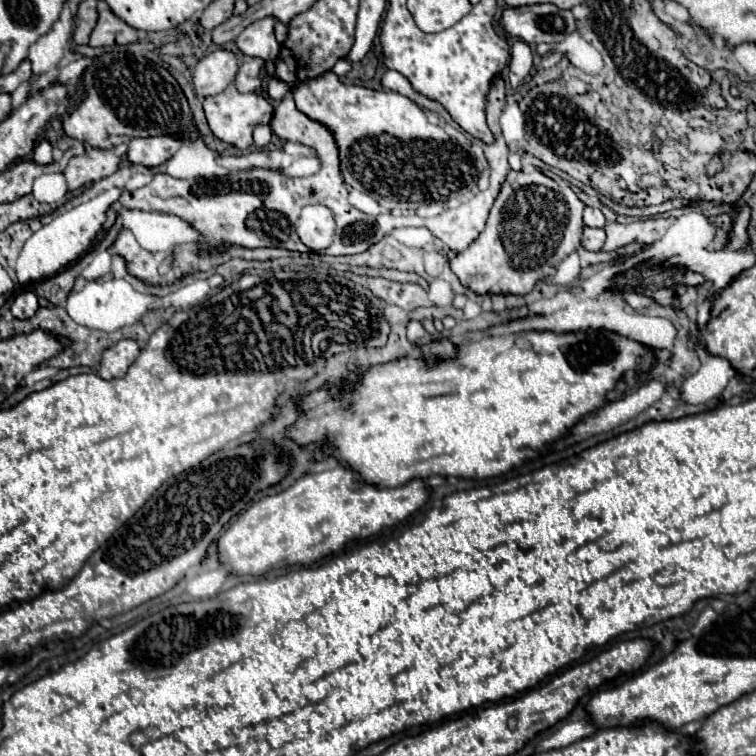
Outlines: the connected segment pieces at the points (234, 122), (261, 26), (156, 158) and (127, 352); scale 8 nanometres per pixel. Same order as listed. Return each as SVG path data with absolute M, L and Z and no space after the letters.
M230 83L222 93L214 95L214 97L206 97L204 99L204 111L206 111L206 119L208 119L212 133L218 139L236 145L238 149L248 149L252 145L254 125L270 123L270 119L272 119L272 105L268 103L268 99L262 93L242 95L236 91L234 83Z
M266 17L246 27L236 39L238 49L244 55L258 57L264 61L274 61L280 51L280 43L274 37L274 23L276 23L274 17Z
M158 135L158 137L146 137L146 139L132 139L128 149L128 159L138 165L154 167L170 159L180 147L184 139L174 135Z
M120 339L116 345L108 347L102 355L98 375L102 379L116 379L126 373L126 369L136 361L140 347L134 339Z

